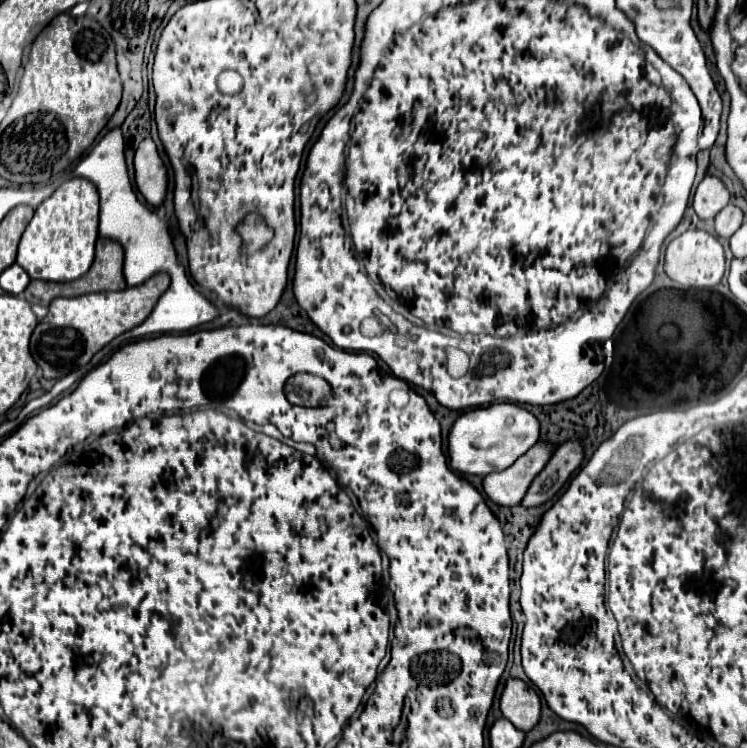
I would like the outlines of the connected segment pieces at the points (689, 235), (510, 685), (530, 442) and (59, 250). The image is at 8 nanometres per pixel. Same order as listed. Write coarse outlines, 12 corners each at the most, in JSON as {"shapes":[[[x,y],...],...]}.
{"shapes":[[[704,230],[668,244],[664,270],[688,288],[716,286],[724,248]],[[508,678],[500,710],[516,728],[528,732],[540,718],[536,690]],[[494,402],[448,434],[460,474],[506,470],[538,442],[524,408]],[[64,182],[34,212],[16,264],[72,282],[94,260],[98,192]]]}

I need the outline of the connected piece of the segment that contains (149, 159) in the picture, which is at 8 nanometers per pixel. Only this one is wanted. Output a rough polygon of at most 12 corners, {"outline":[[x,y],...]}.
{"outline":[[152,138],[134,154],[136,186],[160,206],[166,194],[164,162]]}

